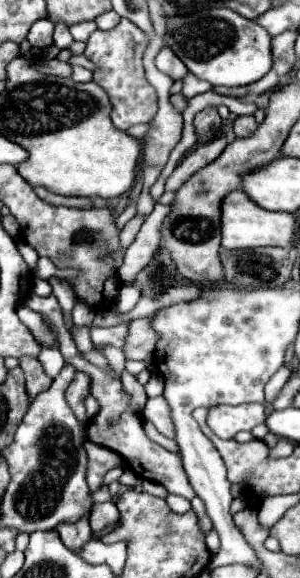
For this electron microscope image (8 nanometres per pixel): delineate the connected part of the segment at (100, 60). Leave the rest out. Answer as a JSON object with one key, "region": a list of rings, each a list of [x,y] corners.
{"region":[[[121,19],[121,23],[111,31],[97,29],[87,41],[87,49],[83,53],[97,67],[93,71],[93,81],[97,81],[111,97],[113,123],[121,131],[127,131],[131,125],[137,123],[149,123],[157,113],[157,91],[145,79],[141,61],[145,47],[147,47],[147,35],[131,21]]]}

